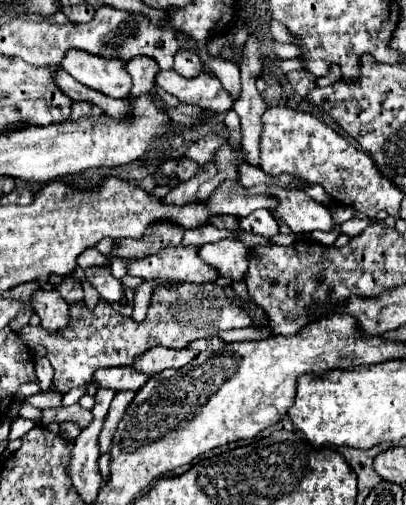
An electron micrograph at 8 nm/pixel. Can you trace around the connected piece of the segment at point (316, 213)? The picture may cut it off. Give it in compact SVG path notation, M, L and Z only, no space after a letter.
M268 186L268 188L250 188L248 190L250 194L256 194L256 192L270 192L272 196L278 198L278 208L272 210L274 218L276 220L284 220L292 232L300 234L300 232L314 232L314 230L322 230L322 232L330 232L332 228L336 228L334 220L332 220L332 212L312 200L306 192L302 190L282 190L282 188L274 188L274 186Z

